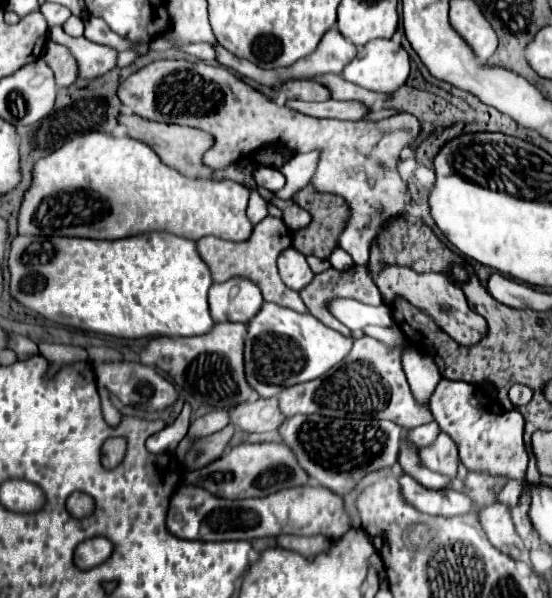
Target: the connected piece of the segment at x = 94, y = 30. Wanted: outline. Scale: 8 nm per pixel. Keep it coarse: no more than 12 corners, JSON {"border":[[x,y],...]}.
{"border":[[90,16],[84,36],[96,44],[122,50],[148,52],[148,44],[132,46],[104,24]]}

